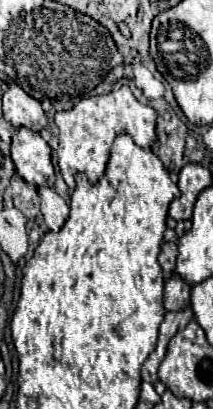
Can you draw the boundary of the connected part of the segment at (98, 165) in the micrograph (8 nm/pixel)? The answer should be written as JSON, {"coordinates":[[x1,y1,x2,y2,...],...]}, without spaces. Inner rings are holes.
{"coordinates":[[120,86,108,94,83,97,74,108,66,112,56,112,56,126,60,128,58,164,68,188,74,190,76,172,84,172,92,184,104,176,108,154,118,134,126,132,140,148,150,150,156,140,156,110,138,102,128,86]]}

